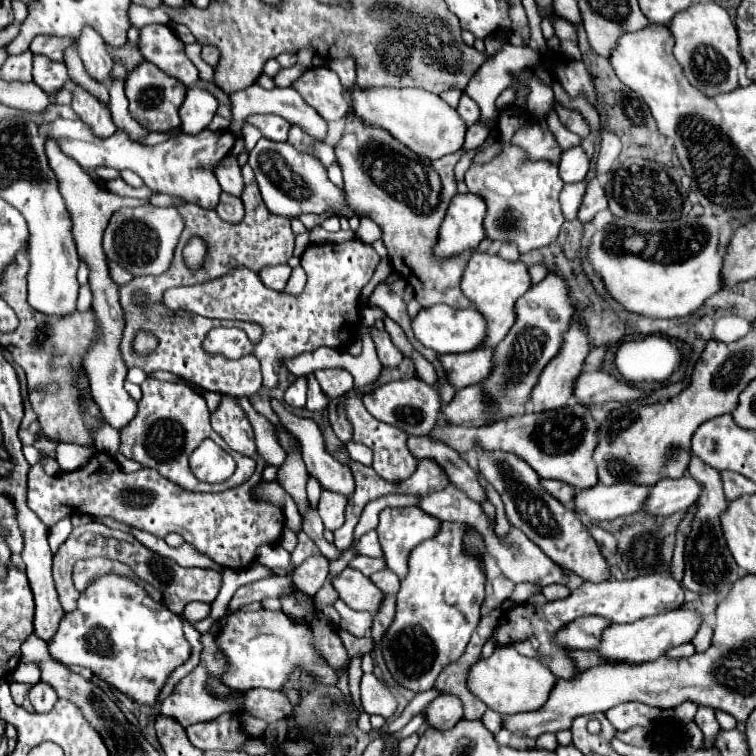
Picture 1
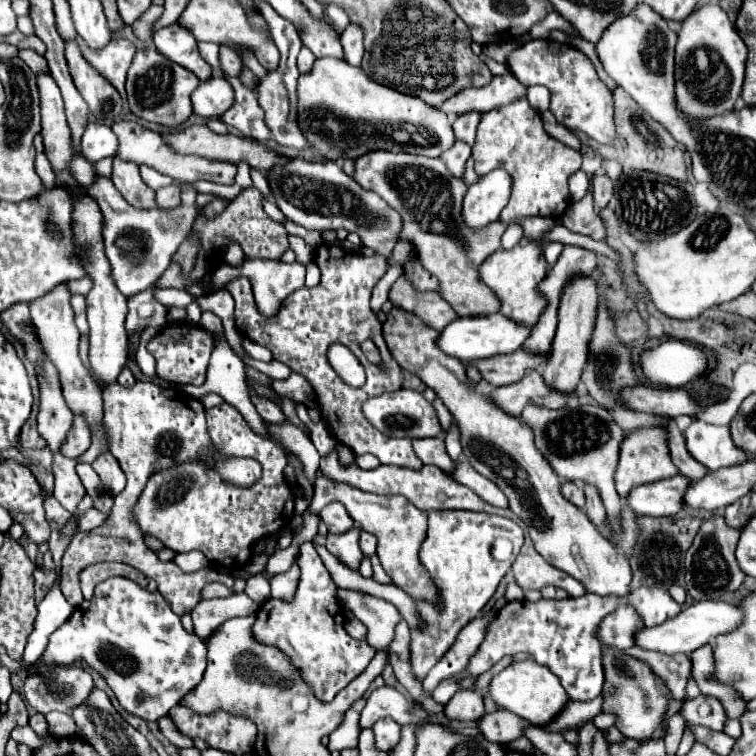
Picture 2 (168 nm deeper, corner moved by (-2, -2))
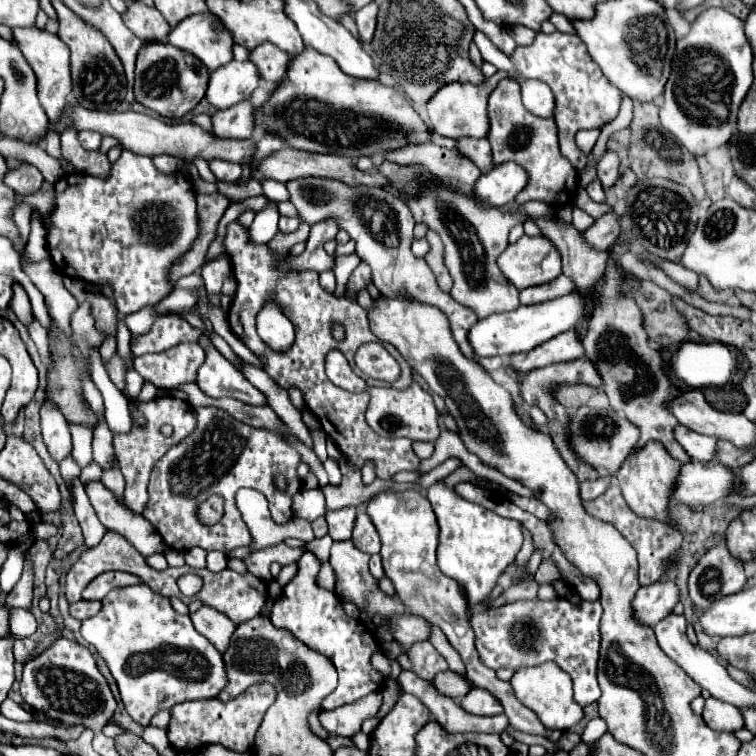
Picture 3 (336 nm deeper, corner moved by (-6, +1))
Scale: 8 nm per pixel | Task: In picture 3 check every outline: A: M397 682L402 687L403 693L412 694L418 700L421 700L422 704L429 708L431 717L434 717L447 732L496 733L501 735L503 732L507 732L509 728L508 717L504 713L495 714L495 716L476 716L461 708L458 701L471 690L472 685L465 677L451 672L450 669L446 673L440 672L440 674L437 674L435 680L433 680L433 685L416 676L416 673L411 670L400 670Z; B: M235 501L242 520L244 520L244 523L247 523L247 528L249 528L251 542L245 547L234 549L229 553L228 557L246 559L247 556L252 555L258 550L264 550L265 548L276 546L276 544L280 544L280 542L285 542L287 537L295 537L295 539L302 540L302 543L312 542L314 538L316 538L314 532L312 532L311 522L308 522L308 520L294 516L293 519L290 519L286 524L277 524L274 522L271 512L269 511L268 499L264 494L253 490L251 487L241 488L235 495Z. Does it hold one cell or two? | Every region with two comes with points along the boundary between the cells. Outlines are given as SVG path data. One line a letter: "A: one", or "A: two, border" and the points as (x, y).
A: two, border (433, 685), (438, 692), (452, 697), (457, 702)
B: one

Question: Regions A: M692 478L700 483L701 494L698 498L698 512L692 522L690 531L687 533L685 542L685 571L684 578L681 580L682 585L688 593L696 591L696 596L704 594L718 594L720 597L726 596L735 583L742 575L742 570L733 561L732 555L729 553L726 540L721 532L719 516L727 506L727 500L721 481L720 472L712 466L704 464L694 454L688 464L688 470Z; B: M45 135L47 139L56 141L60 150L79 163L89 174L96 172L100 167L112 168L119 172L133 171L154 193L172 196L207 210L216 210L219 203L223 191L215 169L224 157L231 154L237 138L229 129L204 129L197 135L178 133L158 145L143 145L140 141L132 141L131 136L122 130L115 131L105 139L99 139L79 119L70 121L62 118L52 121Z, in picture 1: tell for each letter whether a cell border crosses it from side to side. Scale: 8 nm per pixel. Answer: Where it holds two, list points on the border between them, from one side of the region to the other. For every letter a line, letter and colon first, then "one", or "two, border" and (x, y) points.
A: one
B: one

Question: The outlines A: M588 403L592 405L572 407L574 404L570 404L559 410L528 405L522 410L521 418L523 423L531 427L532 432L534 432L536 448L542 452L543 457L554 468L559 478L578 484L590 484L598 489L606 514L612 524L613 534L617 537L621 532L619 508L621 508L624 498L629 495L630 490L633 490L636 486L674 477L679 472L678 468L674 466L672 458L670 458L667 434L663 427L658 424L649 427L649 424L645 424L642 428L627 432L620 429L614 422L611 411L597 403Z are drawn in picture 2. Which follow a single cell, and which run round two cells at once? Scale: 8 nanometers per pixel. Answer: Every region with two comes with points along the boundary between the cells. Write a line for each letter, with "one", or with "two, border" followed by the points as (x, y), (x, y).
A: two, border (627, 432), (621, 443), (617, 465), (613, 474), (615, 491), (622, 500)

